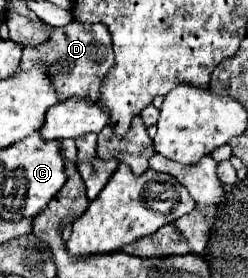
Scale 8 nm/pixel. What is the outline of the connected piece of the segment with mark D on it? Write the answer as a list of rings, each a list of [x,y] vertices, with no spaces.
[[[72,20],[68,26],[49,28],[50,38],[48,38],[48,42],[40,44],[40,50],[38,50],[38,46],[24,48],[20,68],[30,66],[36,58],[44,58],[44,54],[48,54],[48,62],[52,62],[52,82],[56,86],[56,94],[60,100],[66,100],[70,96],[84,96],[88,100],[98,100],[104,76],[114,62],[112,38],[110,38],[108,26]]]

